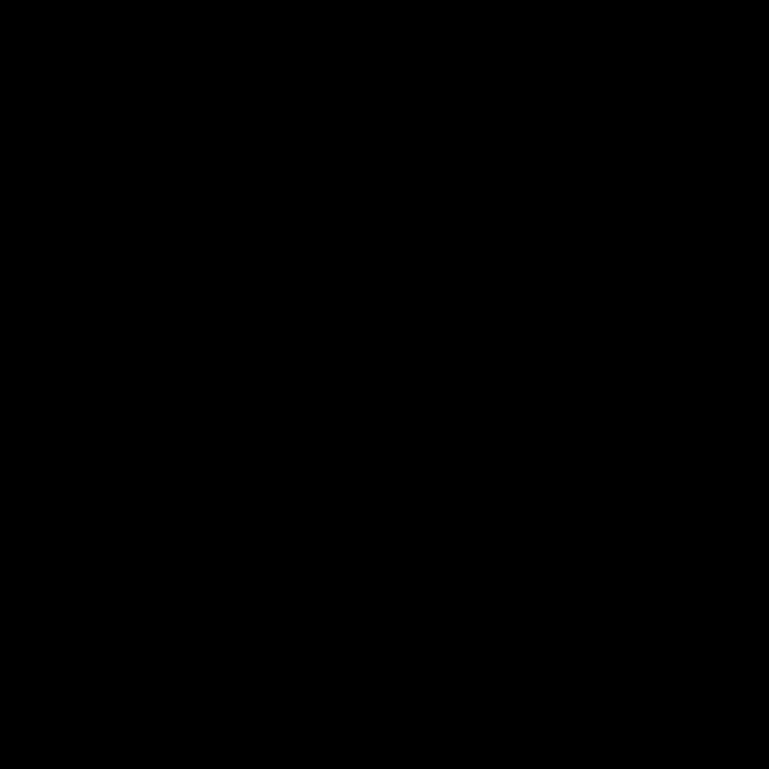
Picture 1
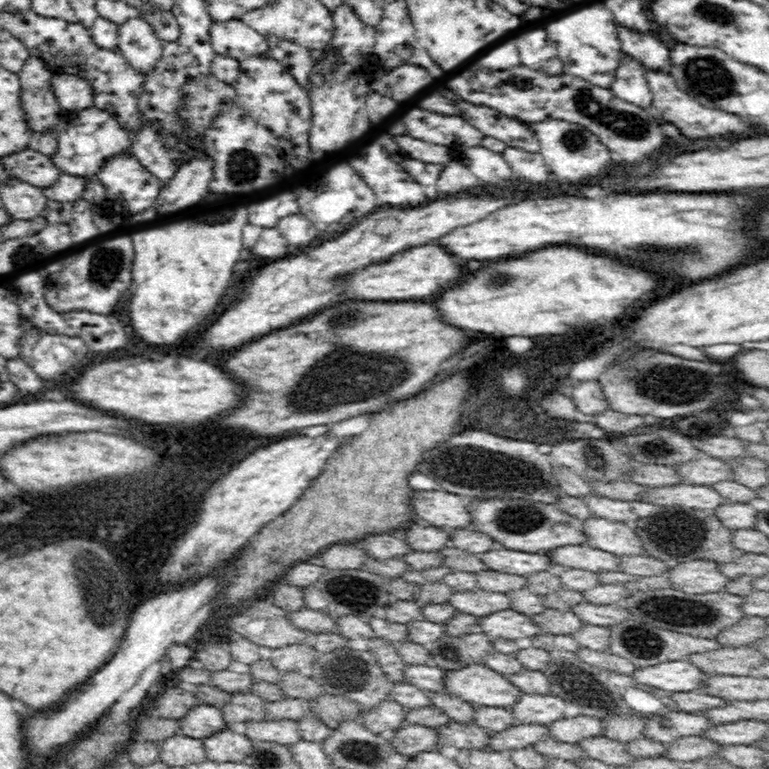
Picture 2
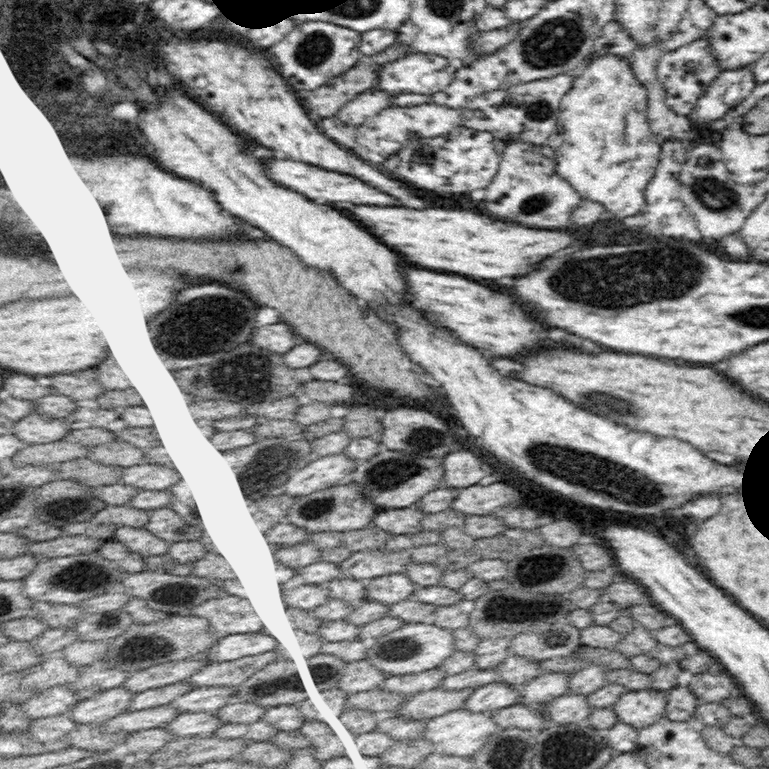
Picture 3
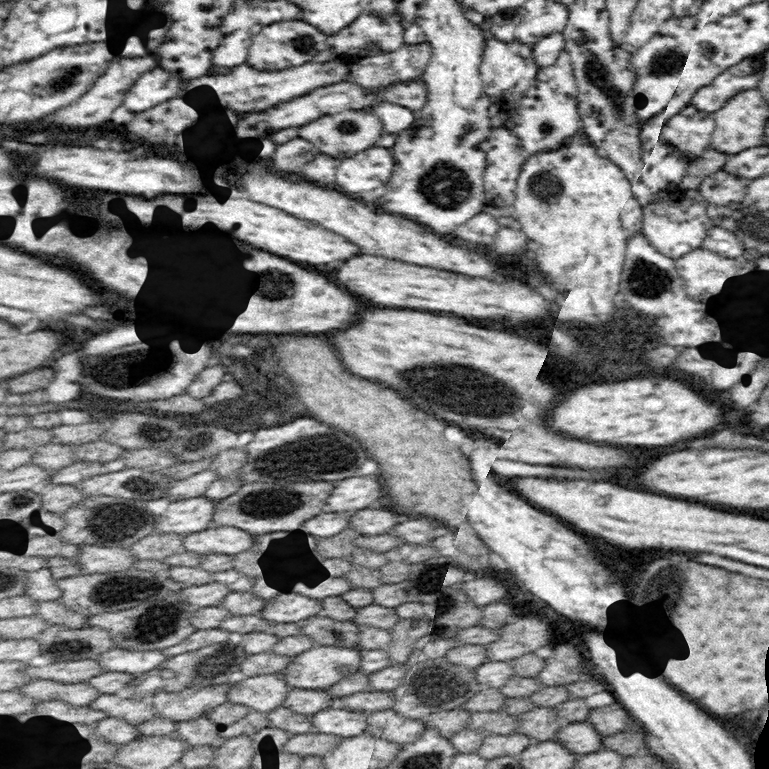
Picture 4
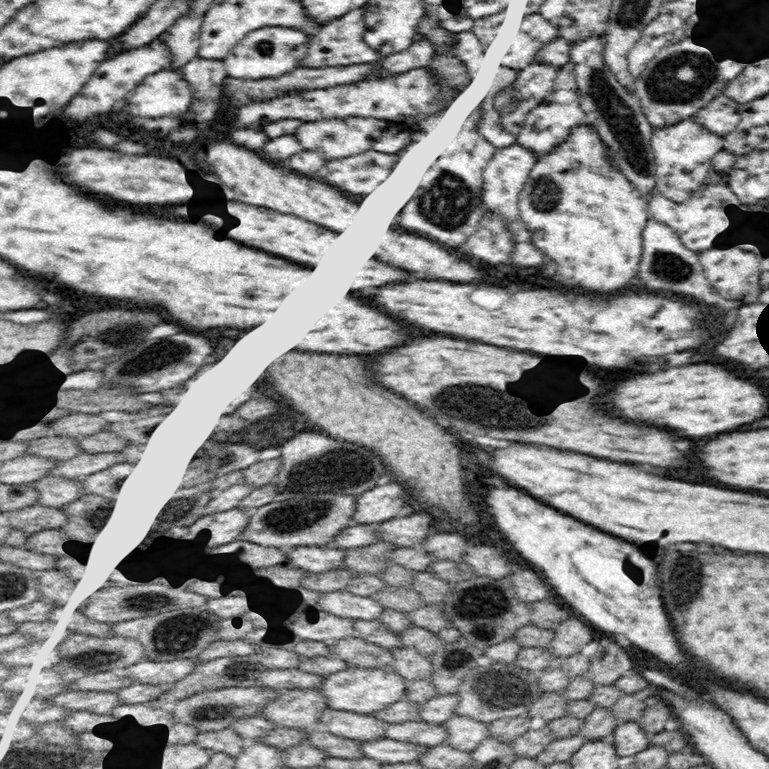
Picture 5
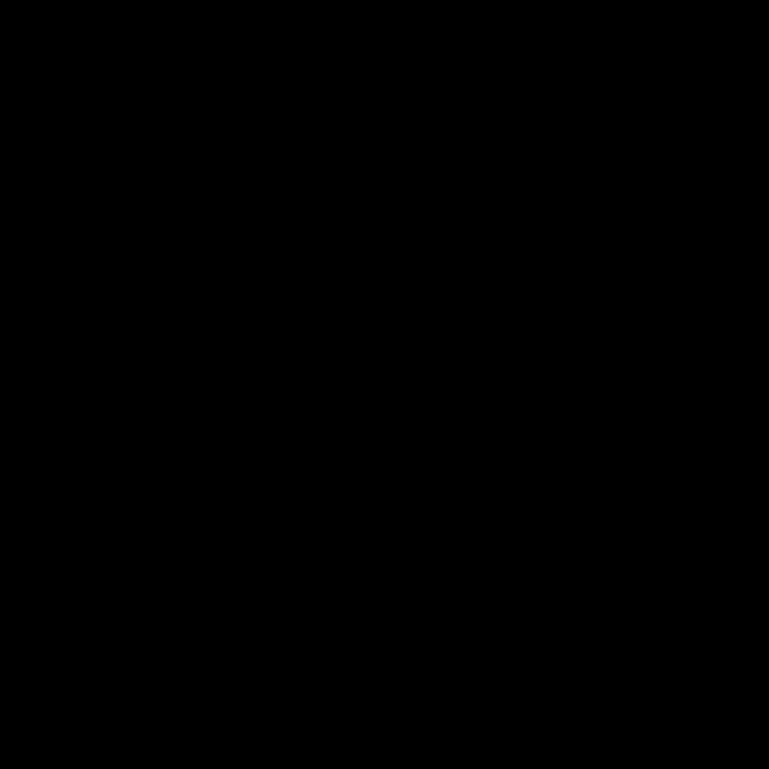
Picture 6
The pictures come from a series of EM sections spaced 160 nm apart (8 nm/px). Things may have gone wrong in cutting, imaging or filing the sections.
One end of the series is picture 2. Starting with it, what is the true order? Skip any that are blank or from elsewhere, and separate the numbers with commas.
2, 4, 5, 3

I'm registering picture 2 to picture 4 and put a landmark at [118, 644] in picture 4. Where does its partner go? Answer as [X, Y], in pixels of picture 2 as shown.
[655, 655]

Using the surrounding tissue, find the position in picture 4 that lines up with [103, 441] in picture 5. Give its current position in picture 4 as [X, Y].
[130, 442]

